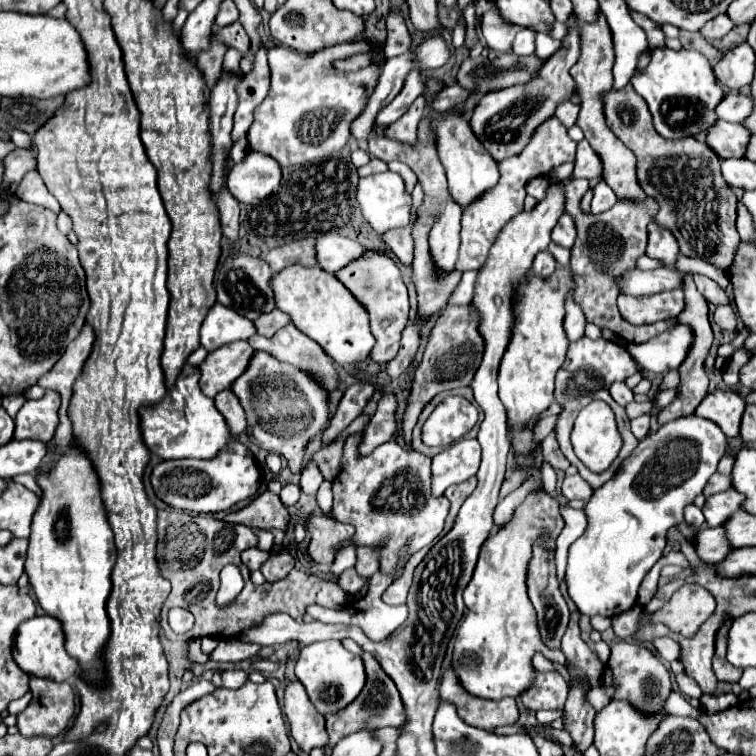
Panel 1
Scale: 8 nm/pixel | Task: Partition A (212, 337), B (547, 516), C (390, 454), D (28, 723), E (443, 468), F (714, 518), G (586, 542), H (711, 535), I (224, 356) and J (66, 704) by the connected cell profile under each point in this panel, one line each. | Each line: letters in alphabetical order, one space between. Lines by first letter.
A
B
C
D J
E
F
G
H
I

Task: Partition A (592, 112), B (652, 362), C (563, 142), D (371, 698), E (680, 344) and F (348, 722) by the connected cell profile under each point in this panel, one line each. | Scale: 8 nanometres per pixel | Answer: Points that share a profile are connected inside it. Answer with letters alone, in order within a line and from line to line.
A
B E
C
D F

